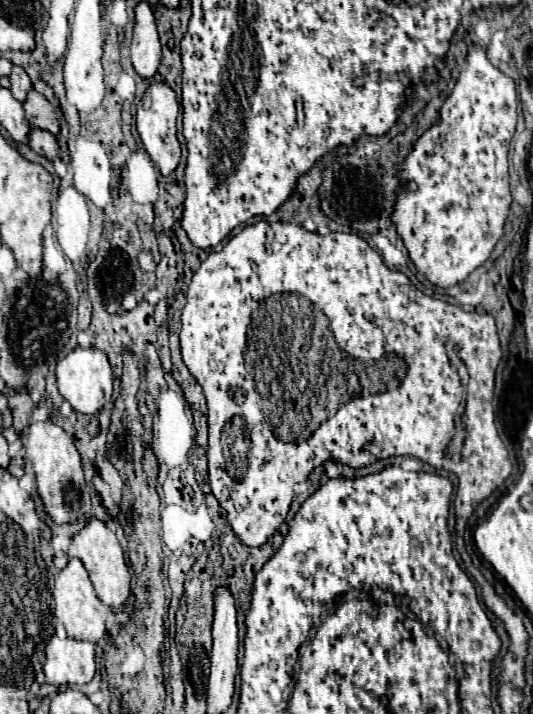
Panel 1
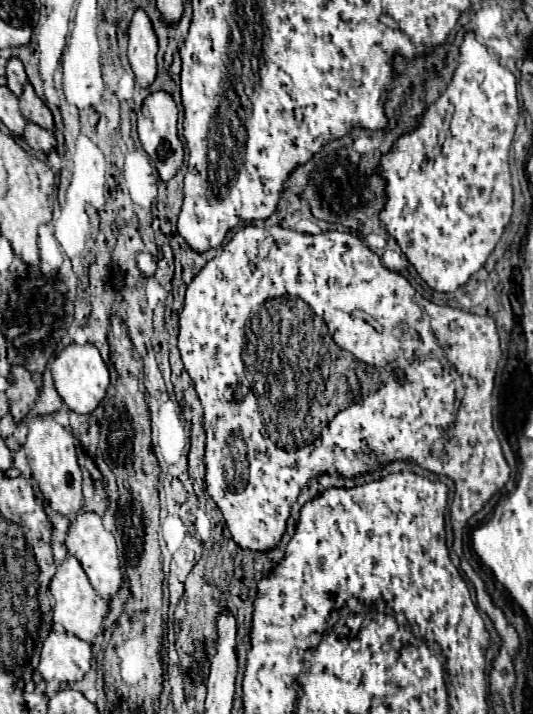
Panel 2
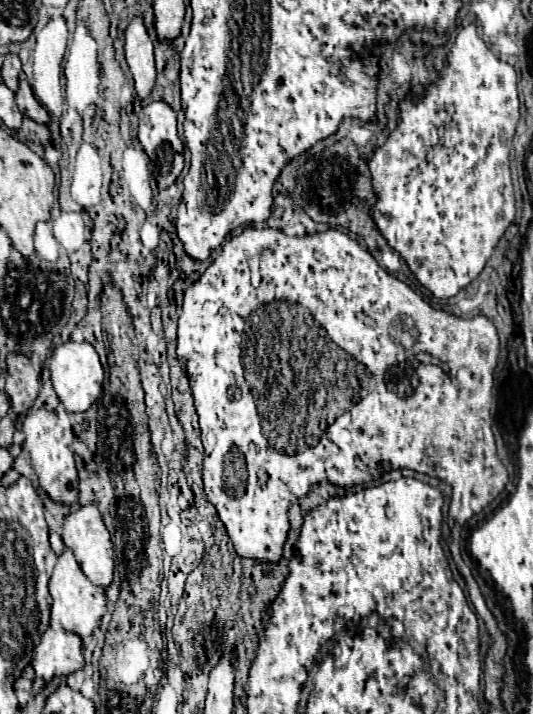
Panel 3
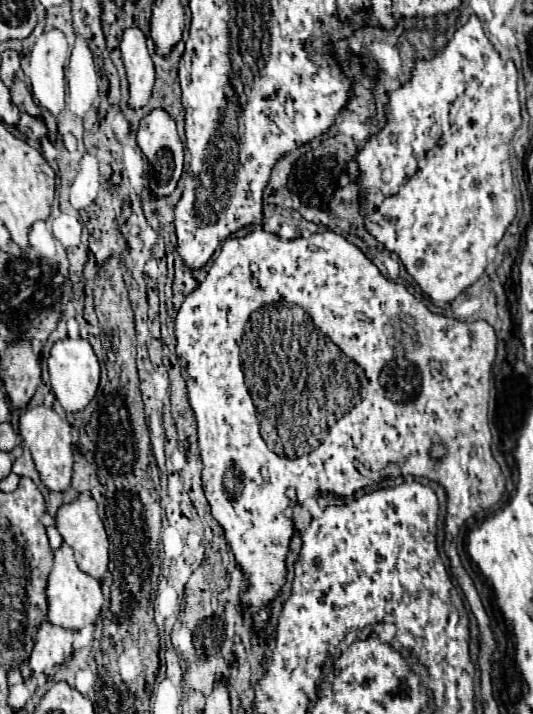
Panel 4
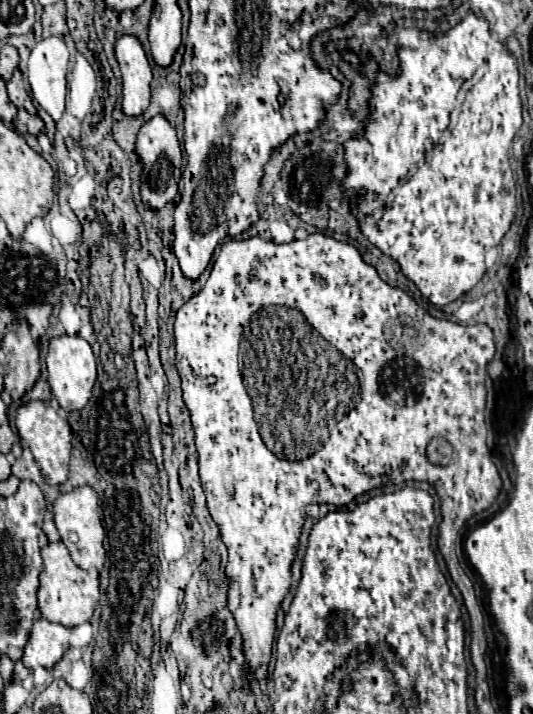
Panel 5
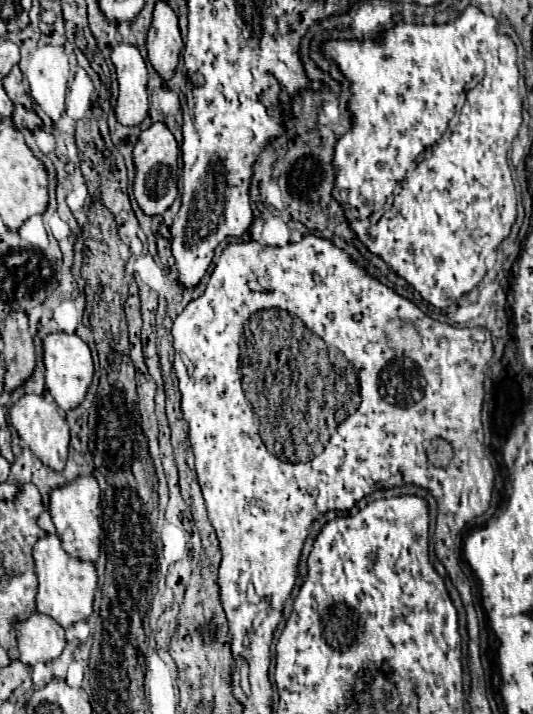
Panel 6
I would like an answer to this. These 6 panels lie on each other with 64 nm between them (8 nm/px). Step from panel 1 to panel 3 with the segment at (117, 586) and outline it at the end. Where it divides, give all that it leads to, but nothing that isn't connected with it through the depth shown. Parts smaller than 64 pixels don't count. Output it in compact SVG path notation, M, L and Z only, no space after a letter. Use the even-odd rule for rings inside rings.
M84 506L84 508L76 508L72 510L62 526L62 540L64 544L74 552L80 568L84 570L84 574L100 588L108 588L112 584L114 578L114 544L110 540L110 532L106 530L100 512L96 506Z

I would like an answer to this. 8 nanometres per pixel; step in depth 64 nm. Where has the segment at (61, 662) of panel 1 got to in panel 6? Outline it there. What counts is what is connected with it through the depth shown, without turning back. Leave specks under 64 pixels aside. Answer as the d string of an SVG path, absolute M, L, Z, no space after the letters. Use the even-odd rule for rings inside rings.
M34 612L26 622L18 622L16 630L20 662L26 666L52 662L66 646L64 628L58 626L58 622L54 622L50 616L38 612Z

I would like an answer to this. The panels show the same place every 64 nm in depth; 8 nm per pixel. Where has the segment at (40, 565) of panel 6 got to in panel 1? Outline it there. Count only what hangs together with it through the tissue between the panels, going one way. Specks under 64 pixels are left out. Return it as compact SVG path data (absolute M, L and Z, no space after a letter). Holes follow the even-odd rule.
M72 558L68 562L68 566L62 572L56 574L56 584L54 584L52 596L54 596L54 602L56 602L54 614L56 614L58 622L62 622L66 626L70 638L88 640L88 642L98 644L100 640L104 640L108 636L106 620L110 618L112 610L98 600L98 596L96 596L96 592L92 588L90 576L88 576L86 568L82 566L82 562L78 558Z

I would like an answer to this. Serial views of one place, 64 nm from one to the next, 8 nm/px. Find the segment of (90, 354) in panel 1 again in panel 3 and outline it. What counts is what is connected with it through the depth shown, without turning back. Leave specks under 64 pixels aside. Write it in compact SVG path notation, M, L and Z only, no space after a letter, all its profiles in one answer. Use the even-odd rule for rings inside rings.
M66 342L58 346L50 360L50 372L54 390L68 412L86 412L102 394L104 368L100 364L98 352L88 342Z

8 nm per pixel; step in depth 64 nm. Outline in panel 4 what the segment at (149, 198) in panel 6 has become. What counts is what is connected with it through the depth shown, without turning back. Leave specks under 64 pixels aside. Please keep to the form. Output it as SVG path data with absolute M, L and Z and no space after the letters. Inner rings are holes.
M154 108L140 120L138 146L150 162L150 190L156 196L168 196L176 188L176 184L182 176L184 146L182 146L182 140L178 136L178 132L176 132L176 122L170 118L170 114L166 110Z

